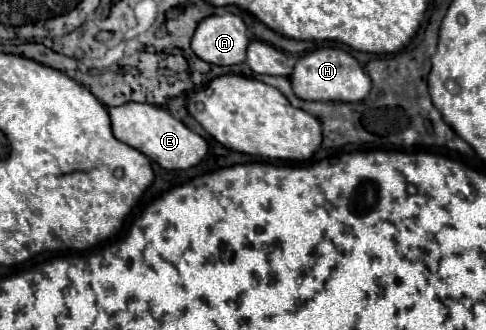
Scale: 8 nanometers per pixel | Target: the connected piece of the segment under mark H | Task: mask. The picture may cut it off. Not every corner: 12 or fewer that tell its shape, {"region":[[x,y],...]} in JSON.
{"region":[[342,48],[298,58],[302,100],[360,102],[370,78]]}

